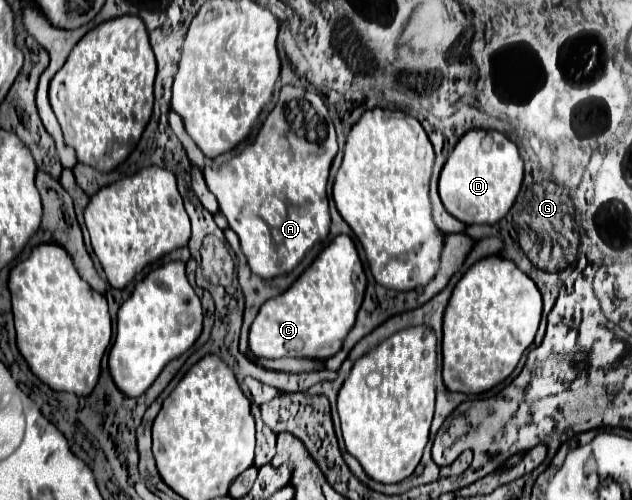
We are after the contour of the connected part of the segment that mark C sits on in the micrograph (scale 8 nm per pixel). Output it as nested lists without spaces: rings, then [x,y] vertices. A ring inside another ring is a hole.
[[[341,234],[333,238],[333,242],[315,258],[315,262],[295,280],[295,284],[281,294],[281,308],[277,308],[277,296],[263,304],[257,318],[251,324],[249,330],[249,348],[257,358],[319,358],[325,360],[329,356],[335,356],[345,336],[355,324],[357,310],[361,306],[363,294],[365,294],[365,272],[359,260],[359,254],[355,250],[355,244],[349,236]]]

